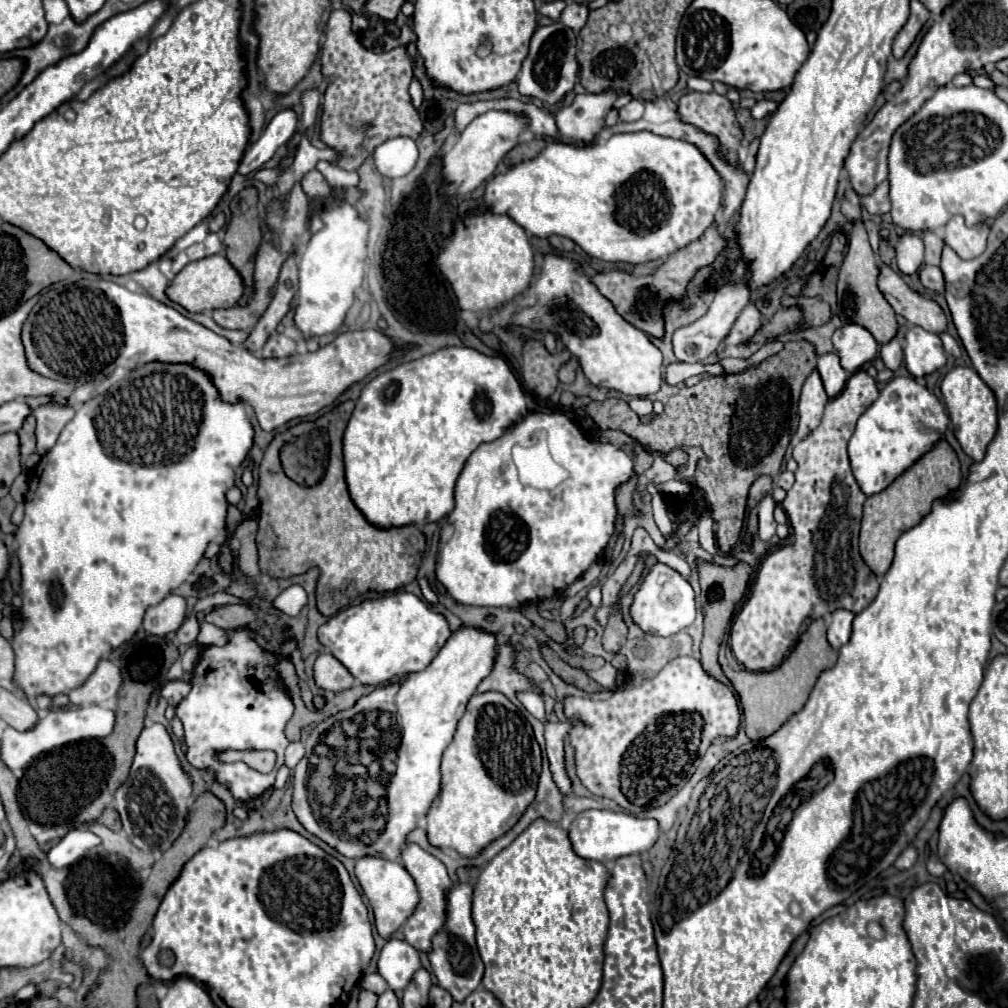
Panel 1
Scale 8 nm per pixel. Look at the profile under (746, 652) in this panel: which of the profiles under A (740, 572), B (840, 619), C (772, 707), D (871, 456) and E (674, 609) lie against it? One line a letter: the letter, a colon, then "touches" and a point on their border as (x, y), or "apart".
A: touches (731, 621)
B: touches (843, 609)
C: touches (782, 660)
D: touches (848, 442)
E: apart

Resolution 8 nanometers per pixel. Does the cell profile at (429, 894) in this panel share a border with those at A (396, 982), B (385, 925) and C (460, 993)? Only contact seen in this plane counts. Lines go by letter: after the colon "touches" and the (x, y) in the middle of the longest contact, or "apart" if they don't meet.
A: touches (409, 943)
B: touches (416, 889)
C: touches (446, 918)

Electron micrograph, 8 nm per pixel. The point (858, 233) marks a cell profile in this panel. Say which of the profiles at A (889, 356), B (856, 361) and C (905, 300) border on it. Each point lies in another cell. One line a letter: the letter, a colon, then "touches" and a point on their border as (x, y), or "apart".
A: touches (892, 338)
B: touches (866, 329)
C: touches (884, 295)

